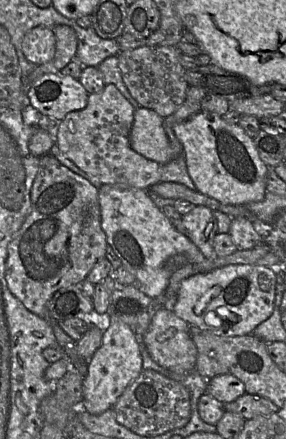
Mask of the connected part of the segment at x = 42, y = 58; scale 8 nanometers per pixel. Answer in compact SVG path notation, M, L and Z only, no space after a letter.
M36 26L25 34L22 51L29 62L39 66L48 63L53 58L55 45L53 28Z

